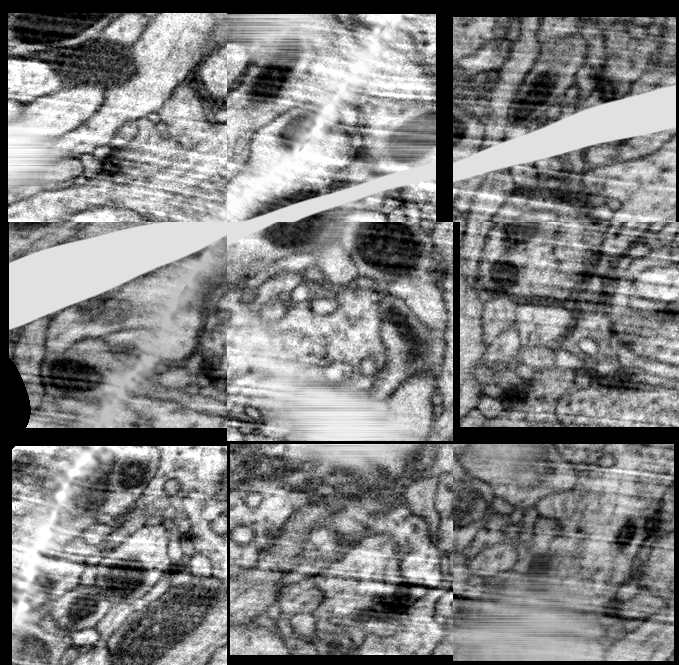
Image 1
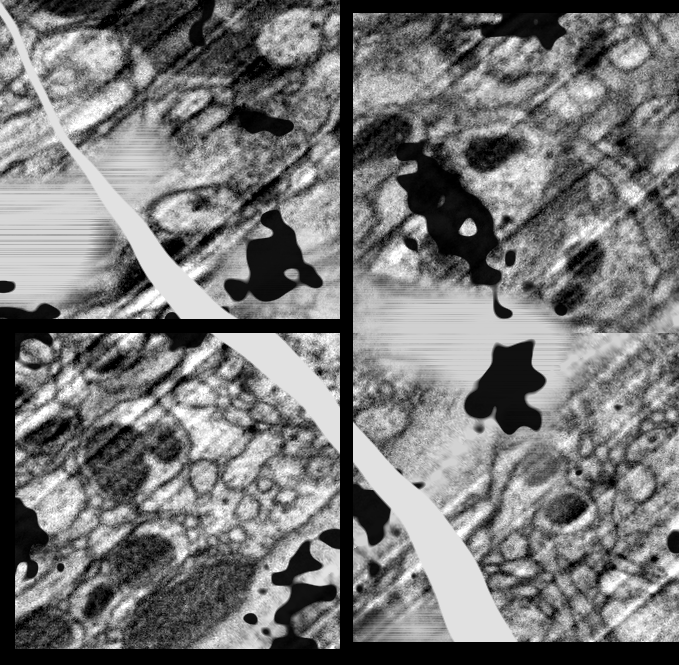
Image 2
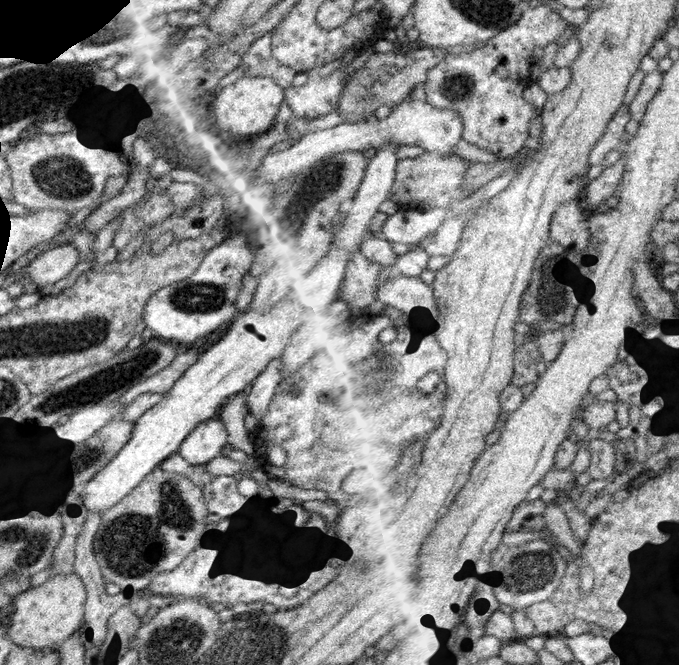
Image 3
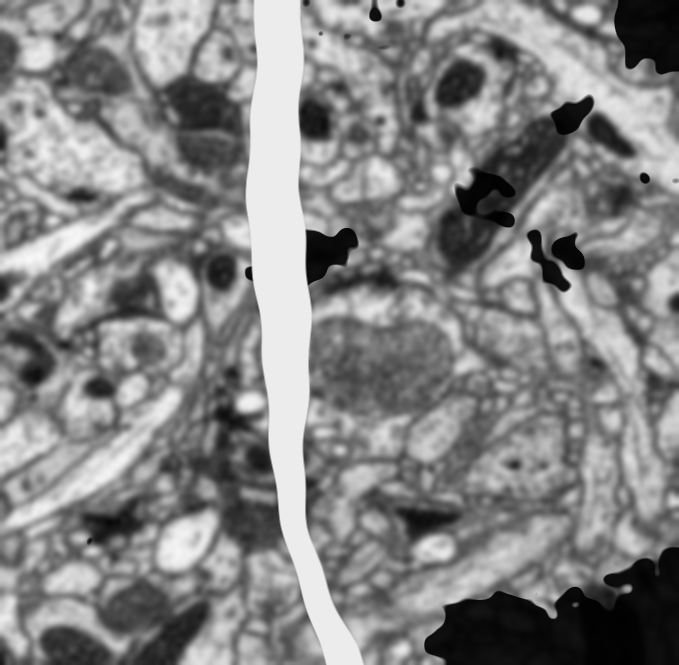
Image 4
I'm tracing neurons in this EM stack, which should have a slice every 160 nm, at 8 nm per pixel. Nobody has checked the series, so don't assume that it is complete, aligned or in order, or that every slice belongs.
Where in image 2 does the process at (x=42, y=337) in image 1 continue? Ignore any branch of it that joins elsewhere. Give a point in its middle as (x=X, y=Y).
(x=72, y=386)

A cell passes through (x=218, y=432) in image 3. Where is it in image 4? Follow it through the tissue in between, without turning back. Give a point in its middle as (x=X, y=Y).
(x=133, y=388)

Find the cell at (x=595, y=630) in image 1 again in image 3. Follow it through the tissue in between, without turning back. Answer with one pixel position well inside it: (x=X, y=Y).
(x=592, y=649)

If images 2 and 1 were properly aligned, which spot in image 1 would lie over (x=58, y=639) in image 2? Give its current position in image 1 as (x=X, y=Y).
(x=32, y=659)

